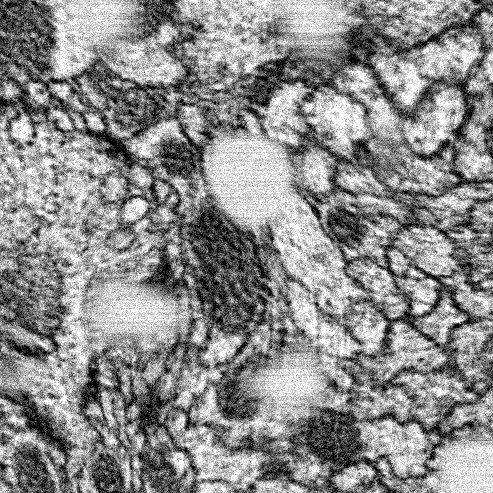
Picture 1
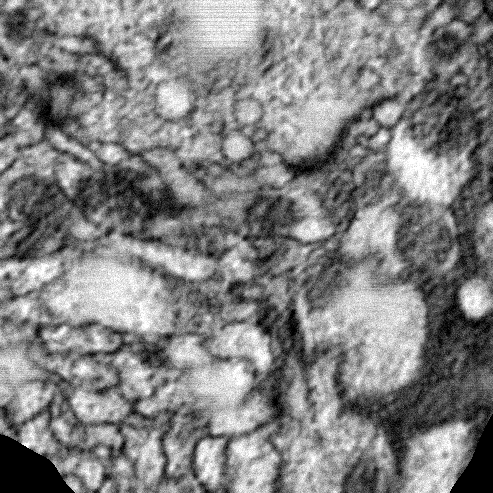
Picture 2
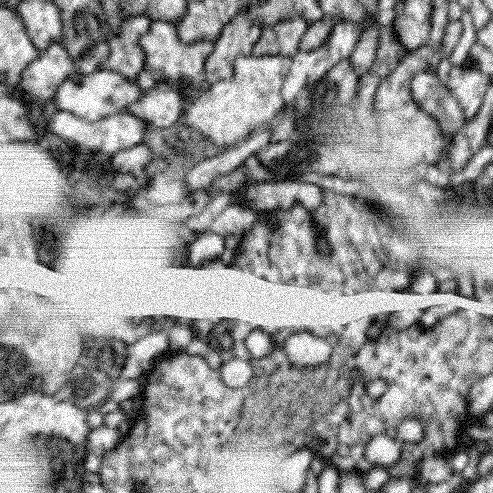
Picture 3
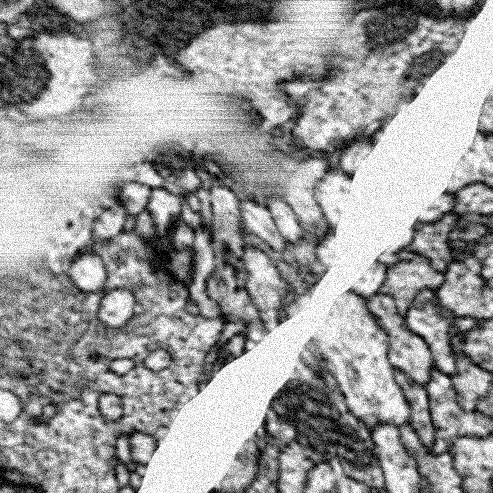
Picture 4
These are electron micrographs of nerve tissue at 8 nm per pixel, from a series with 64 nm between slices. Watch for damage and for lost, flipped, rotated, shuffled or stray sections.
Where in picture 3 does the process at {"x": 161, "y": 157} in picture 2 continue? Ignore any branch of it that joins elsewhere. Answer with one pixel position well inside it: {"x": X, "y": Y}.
{"x": 234, "y": 218}

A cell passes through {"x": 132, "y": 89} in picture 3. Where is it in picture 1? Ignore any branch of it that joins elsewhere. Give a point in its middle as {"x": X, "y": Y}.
{"x": 338, "y": 122}

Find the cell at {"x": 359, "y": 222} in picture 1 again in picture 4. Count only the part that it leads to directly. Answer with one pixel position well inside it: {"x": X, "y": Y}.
{"x": 403, "y": 280}

